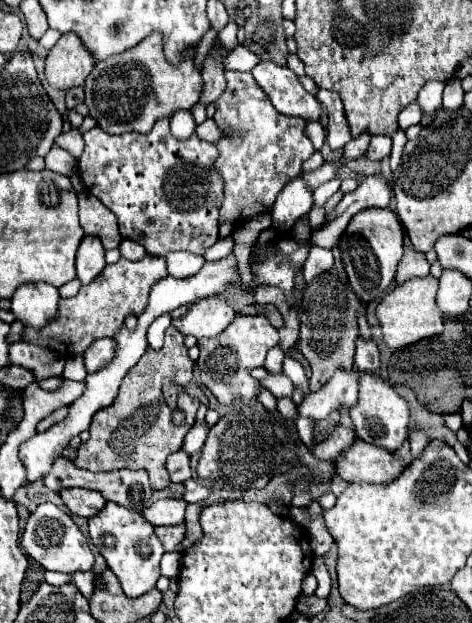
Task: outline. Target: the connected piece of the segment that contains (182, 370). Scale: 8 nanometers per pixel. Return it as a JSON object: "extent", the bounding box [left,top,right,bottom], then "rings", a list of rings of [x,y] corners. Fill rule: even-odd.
{"extent":[77,326,199,490],"rings":[[[169,326],[165,332],[165,346],[161,350],[147,350],[141,360],[125,374],[123,384],[119,388],[119,394],[113,402],[113,406],[99,410],[93,416],[89,434],[91,438],[87,442],[81,442],[79,450],[77,450],[77,464],[79,468],[85,468],[89,472],[113,472],[113,470],[121,470],[121,468],[129,468],[129,470],[147,470],[149,478],[151,478],[151,486],[155,490],[163,490],[171,484],[167,468],[165,468],[165,460],[169,454],[177,452],[183,444],[185,434],[189,432],[189,428],[195,422],[195,412],[199,408],[199,400],[189,396],[185,392],[185,386],[189,384],[189,380],[193,378],[193,362],[187,356],[187,348],[183,344],[183,336]],[[181,410],[185,414],[185,422],[181,426],[173,424],[173,412]]]}

